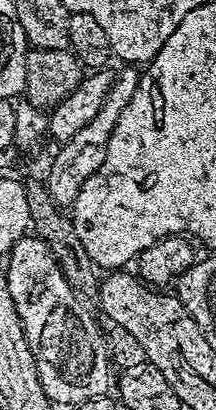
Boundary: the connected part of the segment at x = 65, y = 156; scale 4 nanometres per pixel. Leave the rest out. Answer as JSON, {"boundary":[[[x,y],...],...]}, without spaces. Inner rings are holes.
{"boundary":[[[121,68],[113,76],[113,83],[107,92],[107,98],[103,100],[103,106],[99,112],[95,112],[95,120],[90,120],[84,128],[79,128],[71,140],[60,143],[57,155],[53,158],[53,163],[49,166],[49,178],[47,185],[49,188],[51,200],[60,208],[72,207],[73,201],[79,196],[79,188],[87,184],[87,180],[99,168],[99,164],[105,155],[105,145],[111,136],[113,126],[119,120],[123,108],[135,96],[135,88],[139,77],[138,71],[133,68]],[[134,70],[134,71],[133,71]]]}

